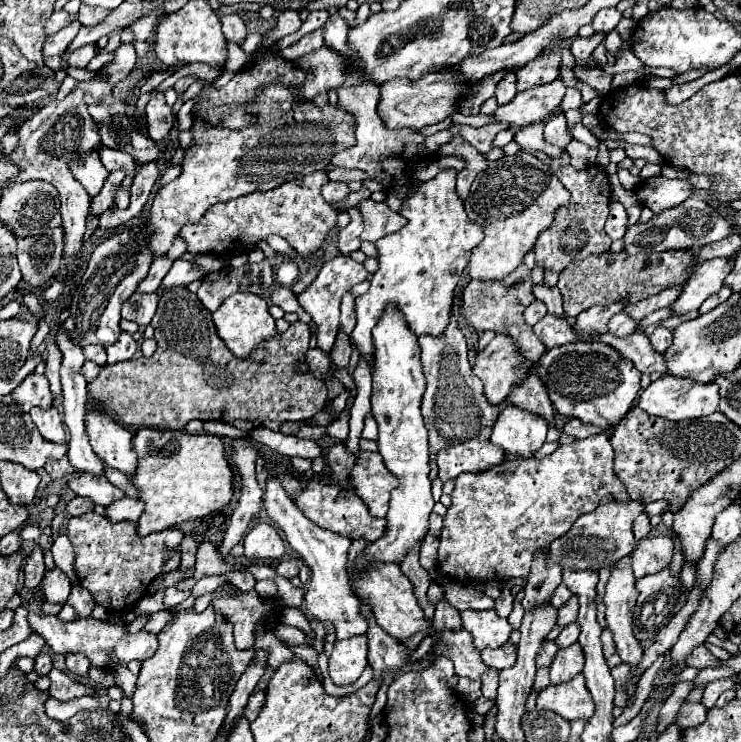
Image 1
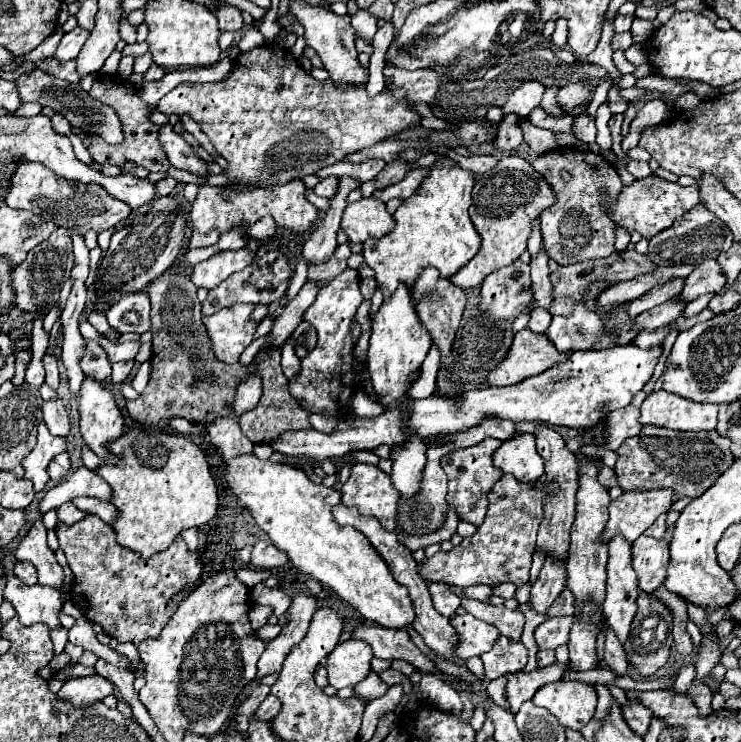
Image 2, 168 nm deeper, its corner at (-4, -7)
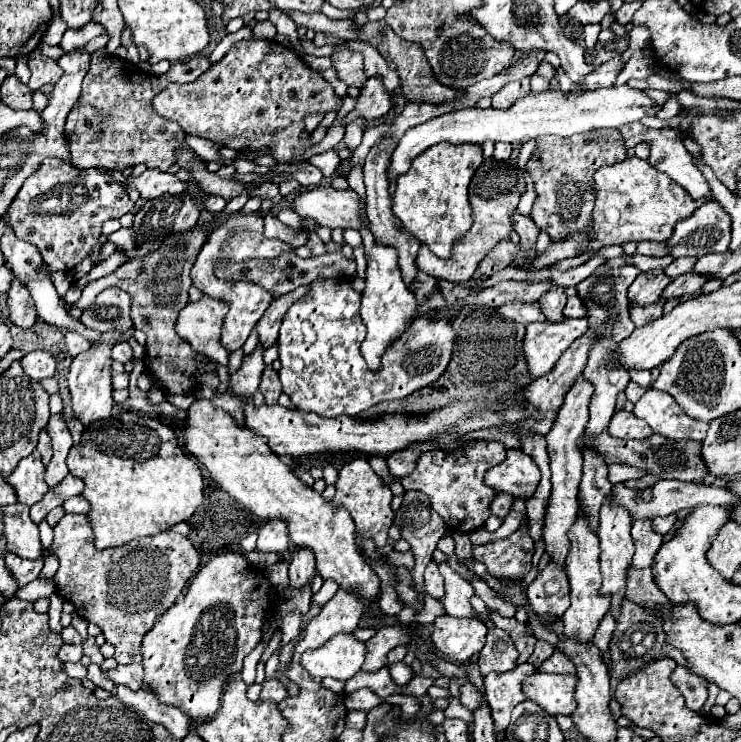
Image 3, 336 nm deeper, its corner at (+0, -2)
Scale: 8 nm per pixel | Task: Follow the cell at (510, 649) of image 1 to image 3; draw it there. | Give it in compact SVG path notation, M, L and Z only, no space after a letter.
M489 629L485 647L479 651L479 669L483 675L497 671L505 673L515 667L517 649L511 643L511 637L503 629Z

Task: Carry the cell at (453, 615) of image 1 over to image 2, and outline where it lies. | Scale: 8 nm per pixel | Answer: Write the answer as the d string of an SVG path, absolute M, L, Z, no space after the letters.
M433 582L429 586L429 592L431 592L431 598L433 598L433 606L439 614L447 616L447 618L453 618L455 616L455 610L459 608L461 600L457 594L453 594L445 584L441 582Z

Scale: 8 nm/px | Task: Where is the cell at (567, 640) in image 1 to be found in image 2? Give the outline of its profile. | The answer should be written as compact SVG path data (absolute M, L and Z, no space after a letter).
M559 646L555 650L555 664L547 666L547 668L539 668L535 672L517 672L513 676L509 676L509 684L507 684L507 698L509 698L509 704L511 704L511 710L517 712L519 706L525 702L525 700L531 700L533 694L549 684L549 682L557 682L561 680L567 664L569 664L569 650L567 646Z

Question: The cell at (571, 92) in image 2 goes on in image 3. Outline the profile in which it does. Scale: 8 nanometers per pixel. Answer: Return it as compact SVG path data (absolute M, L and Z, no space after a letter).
M617 55L617 57L613 57L611 61L607 61L607 63L603 63L603 65L599 65L593 73L589 73L587 77L585 77L585 89L599 89L599 87L611 87L611 85L615 85L615 81L617 81L617 75L621 73L621 69L625 67L625 61Z

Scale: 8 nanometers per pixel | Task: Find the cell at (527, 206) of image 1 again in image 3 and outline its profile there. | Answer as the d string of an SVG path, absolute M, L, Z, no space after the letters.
M485 161L473 175L473 181L469 185L469 203L471 203L471 217L473 217L473 225L471 229L463 235L463 239L459 241L459 245L455 245L455 251L451 251L451 257L447 261L441 261L439 257L435 257L427 247L421 245L419 249L419 271L431 275L431 277L439 277L451 283L467 283L473 273L479 267L479 261L503 239L509 239L511 233L511 213L517 209L519 197L525 191L525 179L523 179L523 171L517 169L511 163L505 161Z

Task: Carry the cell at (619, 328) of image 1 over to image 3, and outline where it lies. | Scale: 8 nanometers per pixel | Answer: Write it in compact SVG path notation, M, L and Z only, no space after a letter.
M687 271L687 273L679 275L677 279L673 279L671 285L665 287L663 299L665 299L665 301L671 299L671 297L681 297L681 299L685 299L685 297L697 293L709 279L711 279L711 275L699 275L699 273L695 273L695 271Z

